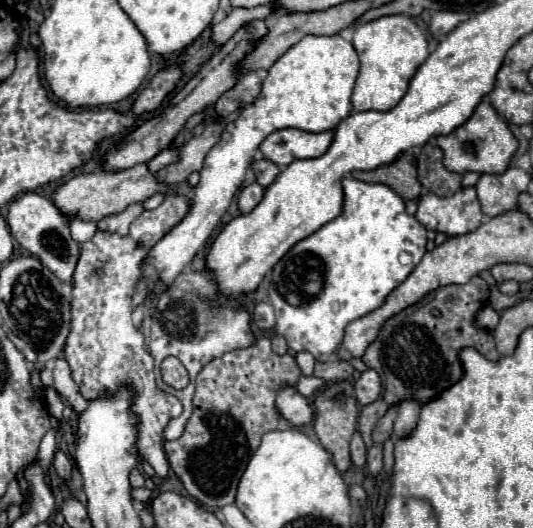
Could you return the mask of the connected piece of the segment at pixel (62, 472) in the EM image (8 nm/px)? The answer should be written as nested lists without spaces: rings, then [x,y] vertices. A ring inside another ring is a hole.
[[[58,451],[56,453],[56,457],[54,457],[54,469],[56,469],[56,473],[60,475],[60,479],[64,479],[64,481],[68,481],[70,477],[72,477],[72,463],[70,463],[70,459],[62,453],[62,451]]]

